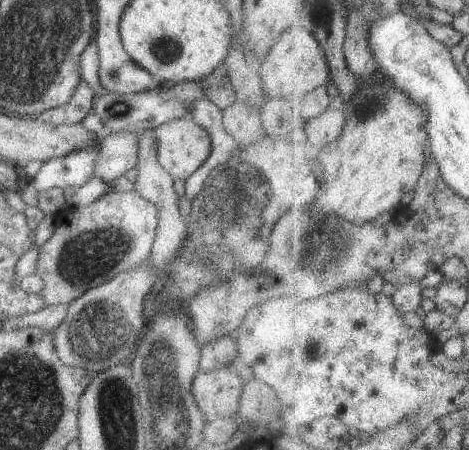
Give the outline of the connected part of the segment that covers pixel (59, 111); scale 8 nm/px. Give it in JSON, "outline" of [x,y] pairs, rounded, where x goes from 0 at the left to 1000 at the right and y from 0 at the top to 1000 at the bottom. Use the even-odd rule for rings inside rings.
{"outline":[[[171,176],[154,213],[136,231],[87,249],[79,262],[113,278],[171,273],[196,240],[198,216],[186,182]]]}

